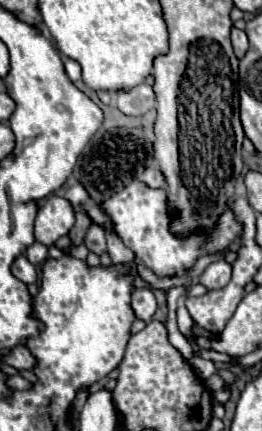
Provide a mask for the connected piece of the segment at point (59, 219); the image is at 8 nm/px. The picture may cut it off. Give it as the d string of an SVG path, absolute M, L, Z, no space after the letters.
M48 196L38 210L38 216L34 222L34 238L40 244L50 246L60 236L68 234L72 226L74 226L72 204L60 196Z

